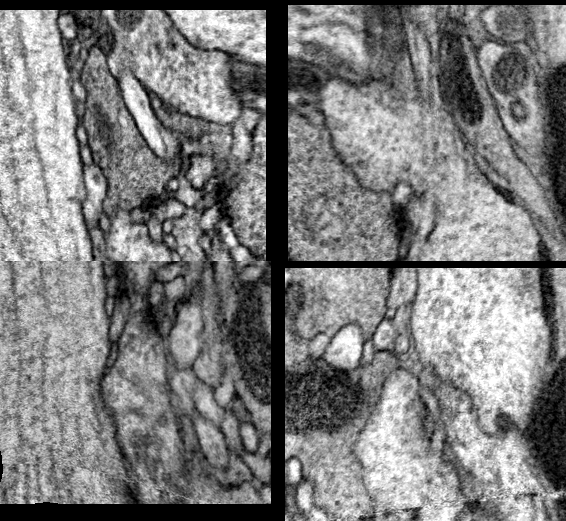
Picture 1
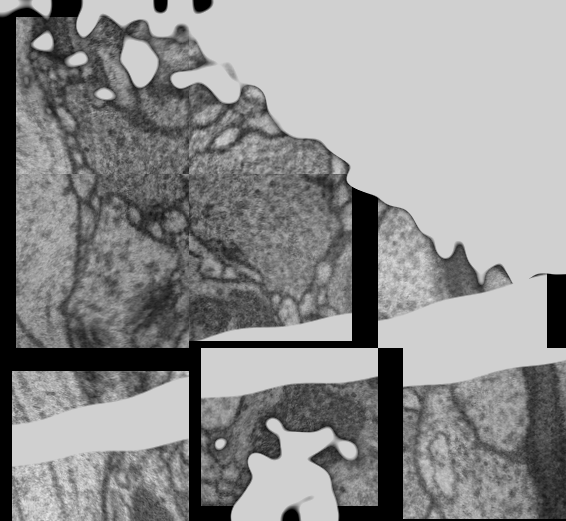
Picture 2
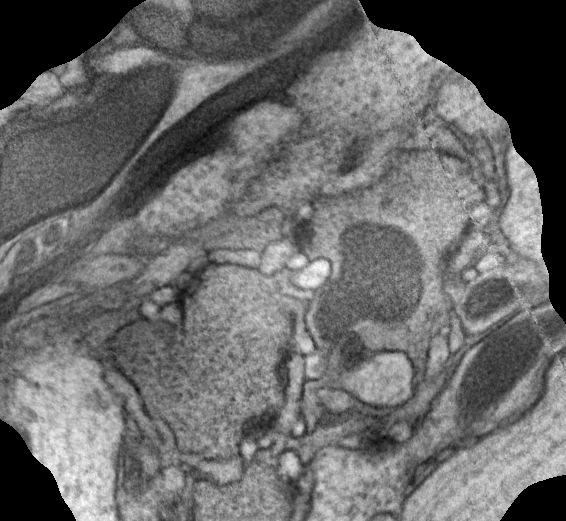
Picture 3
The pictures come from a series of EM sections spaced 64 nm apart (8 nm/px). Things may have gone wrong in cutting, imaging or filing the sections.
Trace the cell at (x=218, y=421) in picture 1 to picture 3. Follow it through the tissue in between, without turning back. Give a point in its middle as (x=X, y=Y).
(x=438, y=350)

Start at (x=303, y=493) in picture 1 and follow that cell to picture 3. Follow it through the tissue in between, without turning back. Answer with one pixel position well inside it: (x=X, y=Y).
(x=470, y=242)

